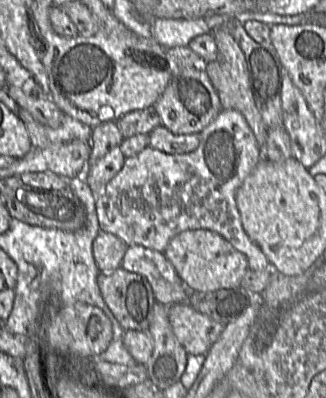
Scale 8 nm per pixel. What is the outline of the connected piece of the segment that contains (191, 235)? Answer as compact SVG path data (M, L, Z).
M208 229L177 234L163 253L189 291L210 292L239 287L248 270L247 257L221 235Z

